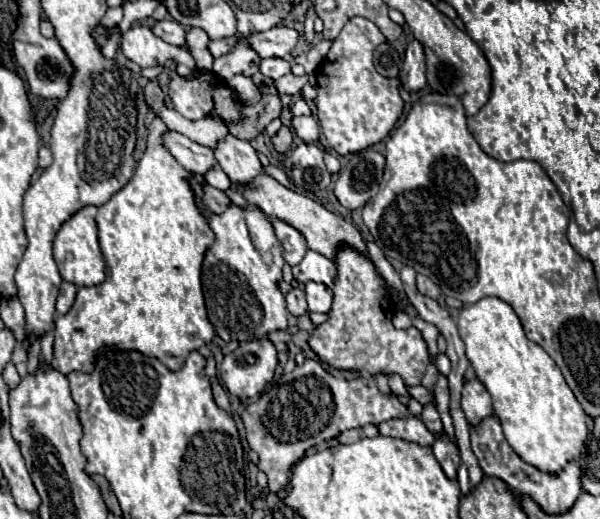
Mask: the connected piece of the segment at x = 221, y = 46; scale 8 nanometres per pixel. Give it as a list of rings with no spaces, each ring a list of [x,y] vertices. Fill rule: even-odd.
[[[234,35],[230,39],[224,39],[224,41],[210,41],[208,47],[210,47],[210,51],[212,51],[214,57],[220,57],[220,55],[228,53],[236,43],[238,43],[238,35]]]

